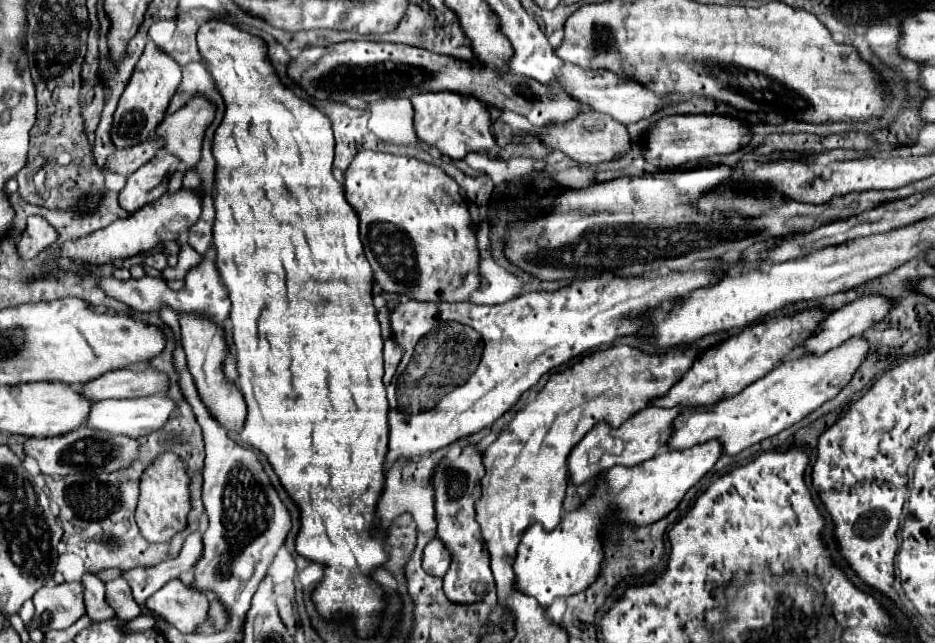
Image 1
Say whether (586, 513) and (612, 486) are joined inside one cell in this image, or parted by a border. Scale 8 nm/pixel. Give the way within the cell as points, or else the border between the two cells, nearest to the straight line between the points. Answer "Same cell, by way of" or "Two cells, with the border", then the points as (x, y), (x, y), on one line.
Same cell, by way of (603, 504)

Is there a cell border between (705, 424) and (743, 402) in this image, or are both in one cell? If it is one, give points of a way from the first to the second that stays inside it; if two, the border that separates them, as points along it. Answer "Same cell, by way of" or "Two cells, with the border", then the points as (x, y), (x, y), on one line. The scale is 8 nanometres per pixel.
Same cell, by way of (711, 418)

